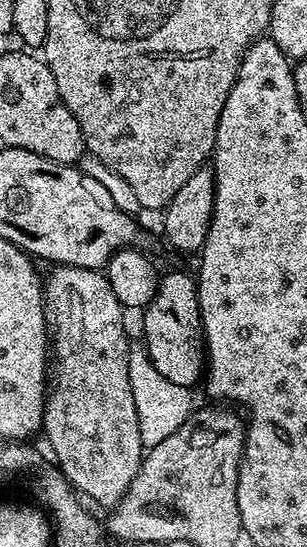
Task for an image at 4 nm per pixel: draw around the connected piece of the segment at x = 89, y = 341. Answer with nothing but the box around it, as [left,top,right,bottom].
[42,263,144,510]

